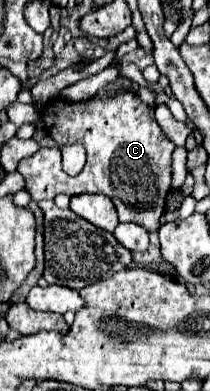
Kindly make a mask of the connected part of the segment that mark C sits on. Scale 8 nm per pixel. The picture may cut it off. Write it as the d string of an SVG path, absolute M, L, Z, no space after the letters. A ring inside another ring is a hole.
M117 92L117 96L93 96L87 102L65 102L53 100L43 110L43 120L49 134L55 138L57 146L51 150L37 150L33 156L19 162L19 172L25 178L25 190L31 194L35 202L45 198L55 198L55 194L63 192L69 196L99 192L113 200L121 222L135 222L145 226L147 230L157 230L161 214L165 212L167 192L171 188L171 152L175 144L163 134L157 120L153 118L153 108L145 106L135 92ZM63 144L83 144L87 150L87 164L77 176L67 176L61 168L61 146Z

